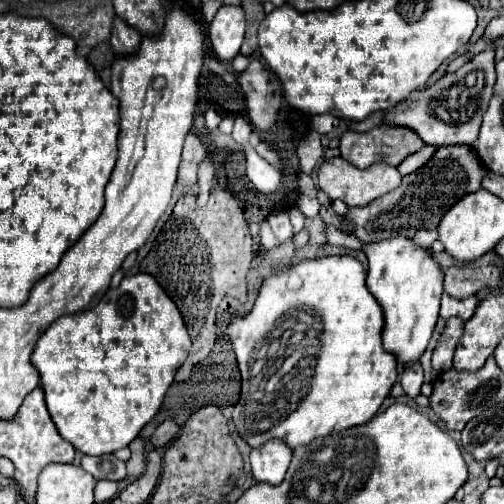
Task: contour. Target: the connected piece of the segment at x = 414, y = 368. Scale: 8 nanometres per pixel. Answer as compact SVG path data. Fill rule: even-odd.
M421 362L417 364L411 364L407 366L403 372L401 372L401 384L403 384L403 390L409 398L415 398L421 390L421 384L423 384L423 368L421 368Z

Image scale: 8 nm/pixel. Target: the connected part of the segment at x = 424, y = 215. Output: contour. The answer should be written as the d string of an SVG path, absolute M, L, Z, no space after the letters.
M441 146L431 162L427 162L417 172L403 176L401 184L395 190L375 198L363 208L349 208L343 226L363 242L379 242L391 236L411 238L419 230L437 228L445 212L455 202L459 202L465 194L477 192L481 188L485 172L487 170L471 146Z

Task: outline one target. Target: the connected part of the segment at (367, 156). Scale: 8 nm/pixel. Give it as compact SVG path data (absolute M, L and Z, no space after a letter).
M375 126L369 132L349 130L339 142L341 156L357 168L367 168L375 162L397 166L419 148L423 148L423 140L419 140L419 136L411 136L405 128L387 126Z

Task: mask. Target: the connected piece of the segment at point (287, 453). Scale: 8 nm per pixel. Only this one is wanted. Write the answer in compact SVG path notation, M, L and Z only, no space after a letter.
M269 440L261 448L251 450L251 470L253 470L253 478L257 482L279 484L285 478L289 462L291 462L291 448L287 444L283 444L283 440Z

